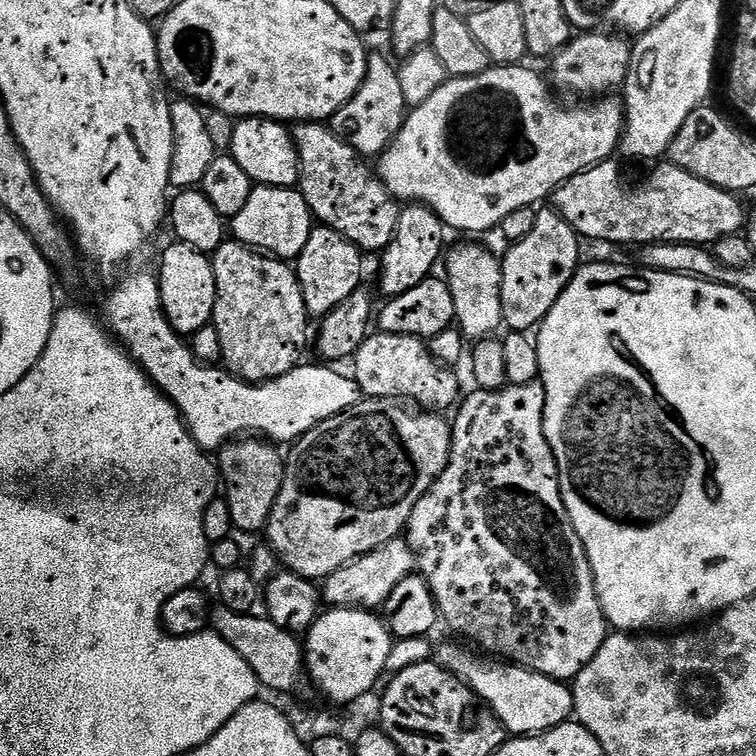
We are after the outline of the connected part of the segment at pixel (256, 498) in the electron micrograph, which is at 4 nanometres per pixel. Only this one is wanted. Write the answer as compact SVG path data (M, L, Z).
M237 438L219 449L218 472L223 483L225 480L229 484L226 499L232 515L232 527L237 533L267 529L284 481L286 460L276 448L279 447L275 443L263 438Z

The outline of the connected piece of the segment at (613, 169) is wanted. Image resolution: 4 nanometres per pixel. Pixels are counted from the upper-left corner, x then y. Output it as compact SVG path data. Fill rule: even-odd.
M609 158L595 168L585 168L577 176L571 176L567 182L559 184L550 197L554 211L585 241L605 240L608 244L636 244L635 246L662 242L711 246L722 238L737 235L745 227L746 208L745 205L740 205L739 195L722 190L710 182L702 182L702 178L694 178L694 174L671 162L657 163L653 167L657 168L649 176L642 177L639 184L636 180L627 180L623 170L614 161L615 159Z

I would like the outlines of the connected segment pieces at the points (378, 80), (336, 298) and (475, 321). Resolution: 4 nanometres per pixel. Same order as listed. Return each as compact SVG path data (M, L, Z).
M369 55L366 66L366 78L360 89L330 118L330 127L338 138L349 149L361 152L364 156L379 157L385 152L392 139L400 132L406 115L402 87L399 81L400 73L397 65L392 65L384 56Z
M327 226L313 227L310 238L306 238L306 246L302 246L302 254L296 257L294 267L296 277L302 286L302 298L306 302L309 317L323 318L346 302L354 290L365 279L364 277L365 253L361 252L354 242L350 242L338 230Z
M460 244L452 253L451 252L452 249L446 256L446 264L448 260L448 273L446 273L446 279L450 286L450 294L454 298L454 314L456 315L455 323L458 325L460 335L468 342L477 342L485 340L488 337L495 337L497 333L499 333L499 328L502 328L502 325L504 324L504 315L502 314L502 274L504 273L504 270L501 261L498 259L498 256L495 256L492 252L487 252L487 250L480 244Z

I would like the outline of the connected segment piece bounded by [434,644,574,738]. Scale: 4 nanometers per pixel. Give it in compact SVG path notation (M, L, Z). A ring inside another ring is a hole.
M444 644L441 648L439 645L435 649L434 660L447 672L452 672L459 680L470 685L513 737L549 732L551 728L565 723L573 715L572 689L567 683L519 668L516 664L485 658L475 651L472 652L467 652L456 644Z

